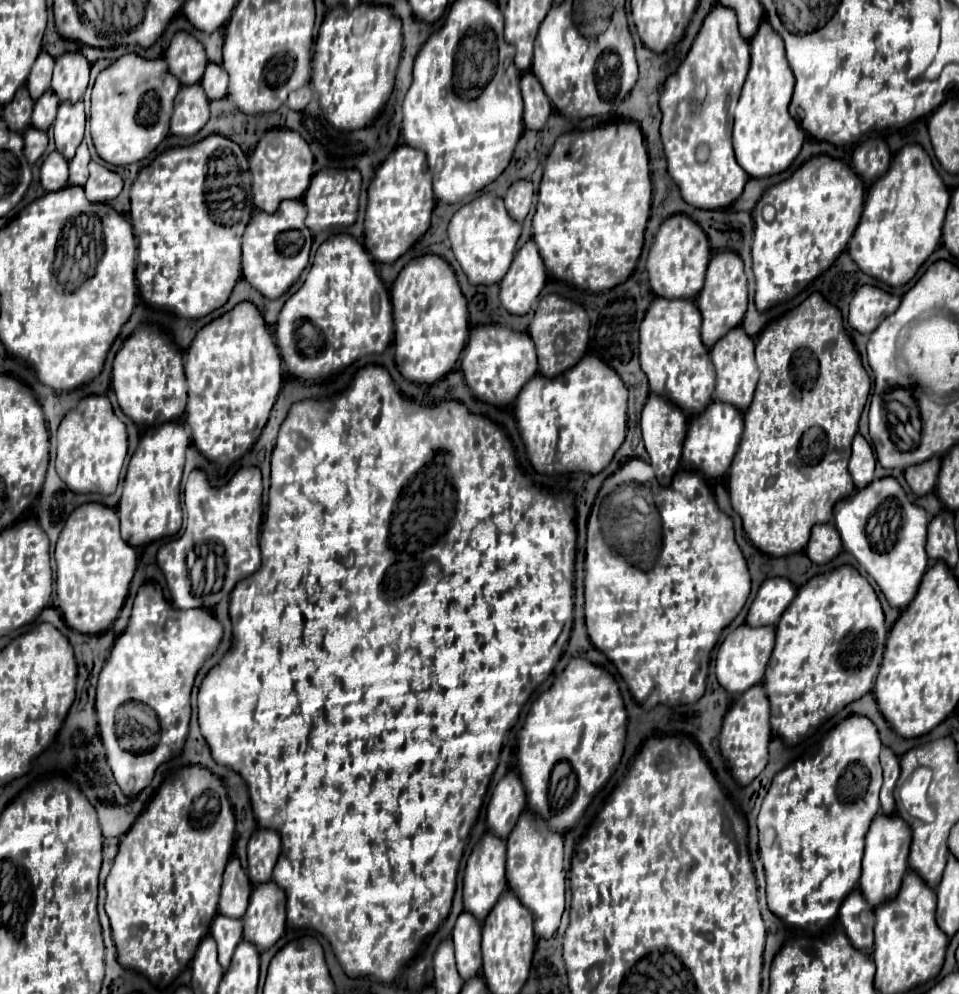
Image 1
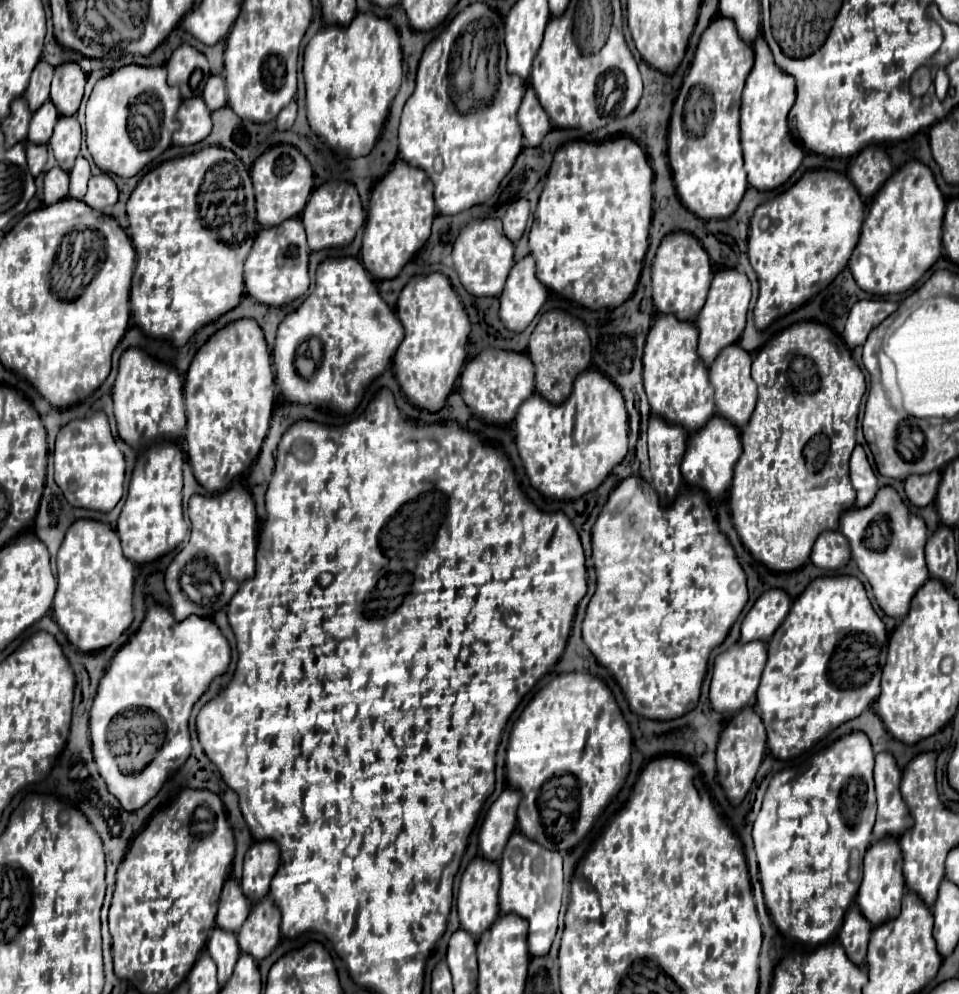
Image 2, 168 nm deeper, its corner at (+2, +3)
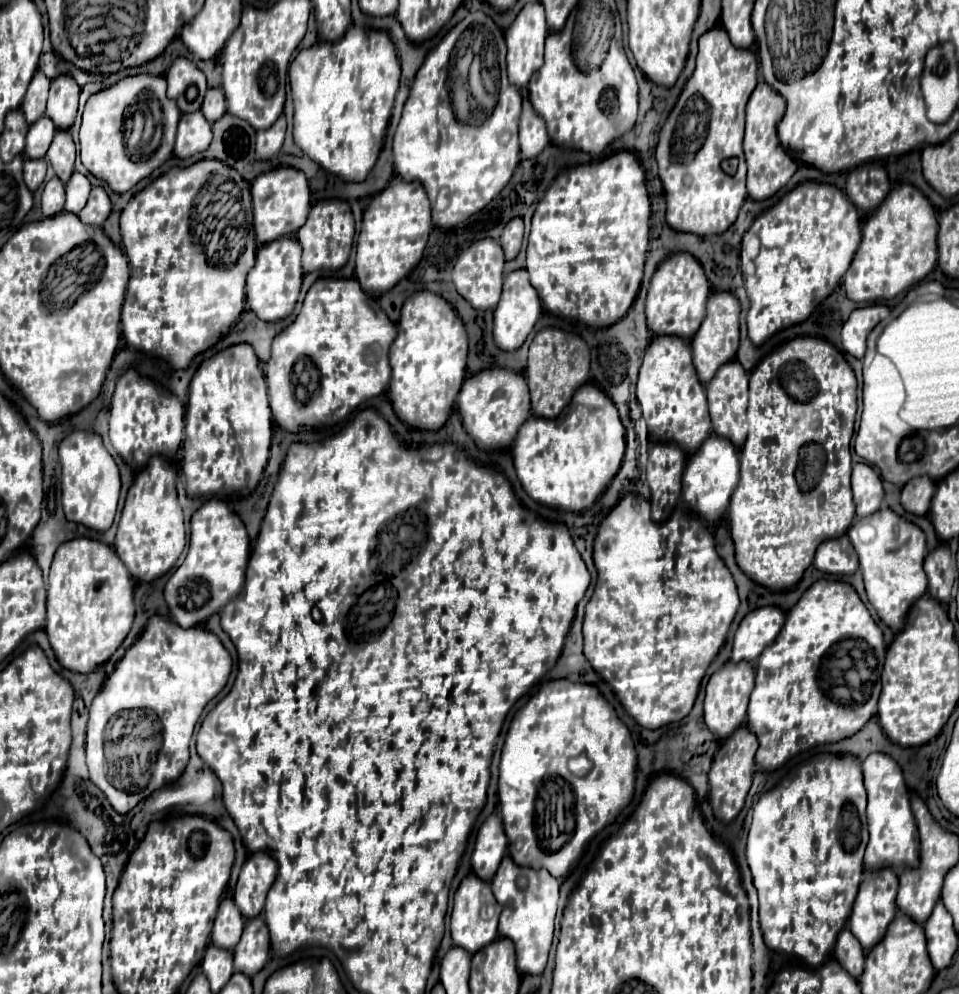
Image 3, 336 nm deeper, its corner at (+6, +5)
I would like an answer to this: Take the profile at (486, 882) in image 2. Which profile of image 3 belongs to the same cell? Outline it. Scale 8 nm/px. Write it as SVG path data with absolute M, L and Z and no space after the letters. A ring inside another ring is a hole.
M470 873L462 879L456 895L454 895L454 909L450 919L450 931L452 941L458 947L464 947L468 953L476 953L488 943L492 943L498 937L498 917L502 907L494 901L494 913L492 913L492 887L484 879L478 879L478 875Z

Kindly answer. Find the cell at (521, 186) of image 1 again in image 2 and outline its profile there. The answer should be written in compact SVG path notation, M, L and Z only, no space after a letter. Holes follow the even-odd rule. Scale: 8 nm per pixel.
M526 199L516 201L514 205L508 207L502 223L504 223L504 233L512 243L516 243L522 237L528 223L528 213L530 213L530 205Z

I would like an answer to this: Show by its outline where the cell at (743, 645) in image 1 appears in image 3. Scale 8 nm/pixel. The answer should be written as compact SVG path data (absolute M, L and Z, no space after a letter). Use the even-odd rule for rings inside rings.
M726 661L708 681L706 699L704 699L704 721L708 729L716 731L720 739L730 737L730 733L746 721L748 697L754 689L754 665L748 661Z

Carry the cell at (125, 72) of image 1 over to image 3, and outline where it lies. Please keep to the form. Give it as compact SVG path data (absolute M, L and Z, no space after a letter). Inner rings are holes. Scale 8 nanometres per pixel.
M154 75L124 77L118 83L114 83L112 87L90 95L90 99L86 101L80 125L80 159L86 165L86 169L92 175L104 179L112 191L124 193L124 191L132 189L140 179L148 177L156 167L160 167L172 155L178 119L180 119L180 109L176 107L176 103L172 99L166 97L166 79L162 75L158 75L158 77L154 77ZM144 89L152 89L152 93L158 97L158 101L162 105L164 135L162 135L160 147L150 155L150 159L132 161L124 149L124 117L128 113L128 107L136 101L138 93Z

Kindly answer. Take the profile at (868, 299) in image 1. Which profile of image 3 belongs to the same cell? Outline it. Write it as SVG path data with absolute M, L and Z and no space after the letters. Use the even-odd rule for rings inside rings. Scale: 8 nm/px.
M868 305L862 309L854 309L850 319L842 327L842 349L854 357L862 357L866 351L868 333L888 317L890 309L886 305Z

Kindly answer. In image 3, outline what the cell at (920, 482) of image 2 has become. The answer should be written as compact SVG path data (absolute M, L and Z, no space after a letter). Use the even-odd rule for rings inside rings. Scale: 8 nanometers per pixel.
M922 475L918 479L910 479L910 483L904 485L900 501L906 511L914 515L926 515L934 491L936 491L936 483L932 479L926 479L926 475Z

